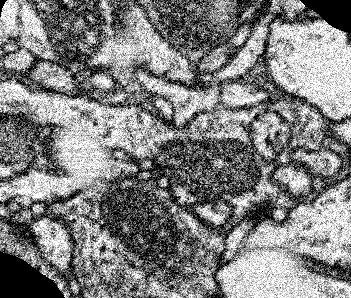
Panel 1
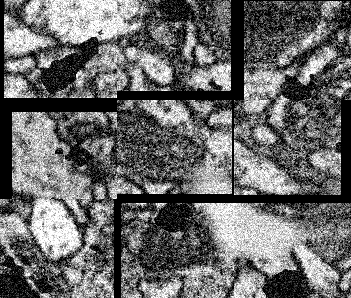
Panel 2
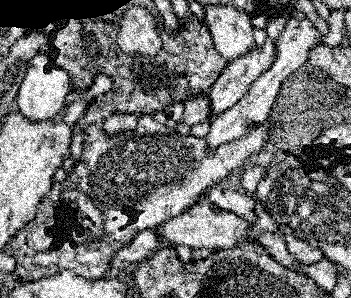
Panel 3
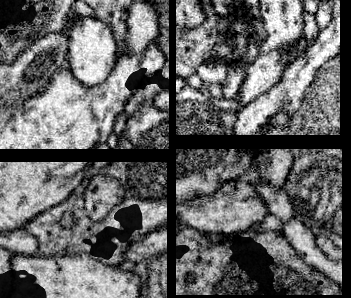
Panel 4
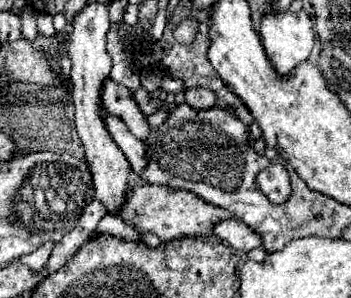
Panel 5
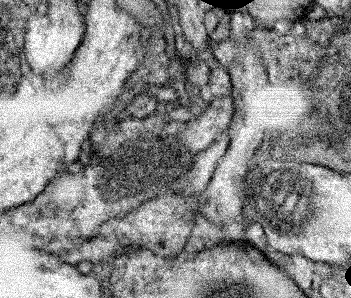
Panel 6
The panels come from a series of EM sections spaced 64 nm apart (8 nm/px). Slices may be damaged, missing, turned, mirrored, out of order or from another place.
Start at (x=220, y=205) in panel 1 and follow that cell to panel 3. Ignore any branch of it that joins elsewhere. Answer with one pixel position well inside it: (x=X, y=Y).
(x=117, y=124)

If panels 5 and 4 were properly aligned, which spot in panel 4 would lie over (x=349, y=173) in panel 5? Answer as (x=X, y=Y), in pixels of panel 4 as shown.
(x=26, y=184)

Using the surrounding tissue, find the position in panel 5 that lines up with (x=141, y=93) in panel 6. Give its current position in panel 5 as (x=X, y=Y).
(x=198, y=83)

